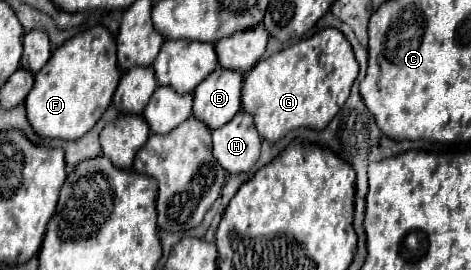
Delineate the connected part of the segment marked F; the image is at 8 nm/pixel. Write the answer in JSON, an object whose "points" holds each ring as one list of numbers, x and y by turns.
{"points":[[95,25,57,47,47,65,35,75,35,85,25,99,27,119,41,137,79,139,107,111,119,79,115,37,103,25]]}

